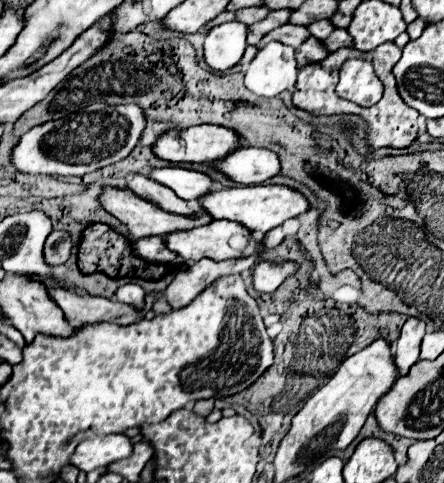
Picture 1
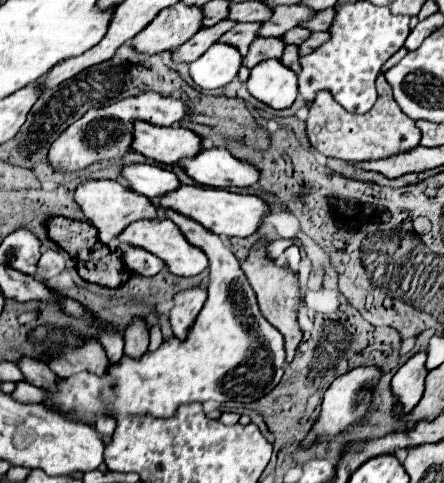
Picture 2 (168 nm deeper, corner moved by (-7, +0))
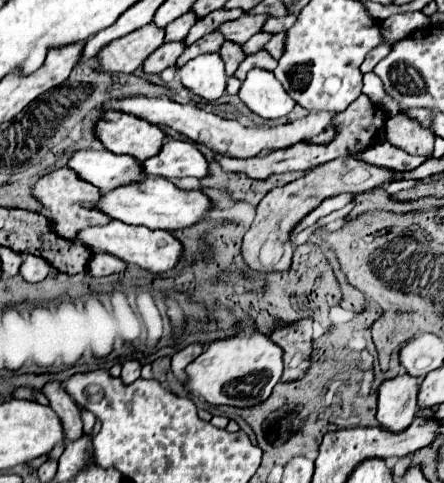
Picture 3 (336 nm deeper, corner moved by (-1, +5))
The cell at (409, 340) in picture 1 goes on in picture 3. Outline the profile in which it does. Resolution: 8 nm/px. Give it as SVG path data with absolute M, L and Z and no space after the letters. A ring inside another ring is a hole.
M403 373L379 385L377 421L385 429L397 433L411 425L417 411L417 383L421 383L419 377Z

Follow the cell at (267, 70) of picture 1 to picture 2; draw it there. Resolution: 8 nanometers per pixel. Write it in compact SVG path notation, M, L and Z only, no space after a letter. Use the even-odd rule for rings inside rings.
M265 60L251 70L247 90L253 98L275 110L291 108L297 98L295 72L279 60Z

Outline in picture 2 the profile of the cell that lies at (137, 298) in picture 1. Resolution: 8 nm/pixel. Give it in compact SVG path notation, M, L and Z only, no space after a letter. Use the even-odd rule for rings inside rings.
M137 318L129 328L125 336L125 356L129 358L141 358L147 352L149 346L149 332L145 328L145 322Z

